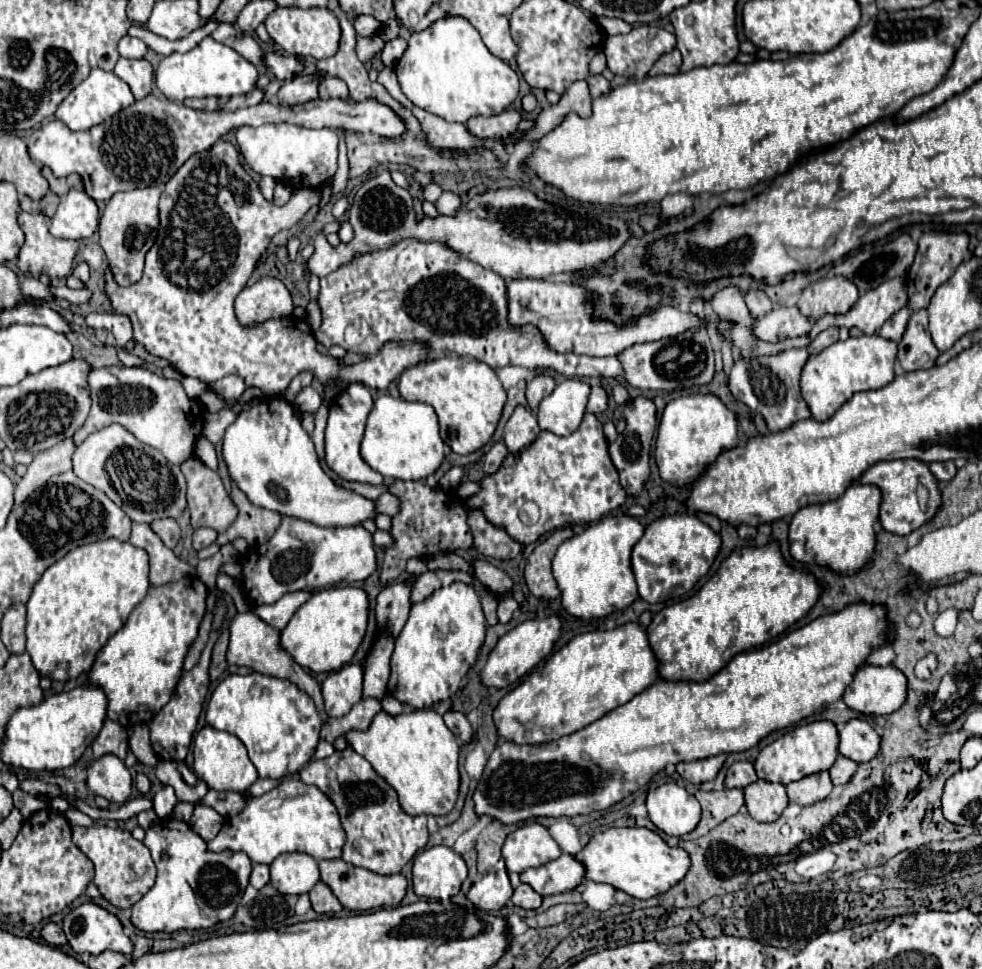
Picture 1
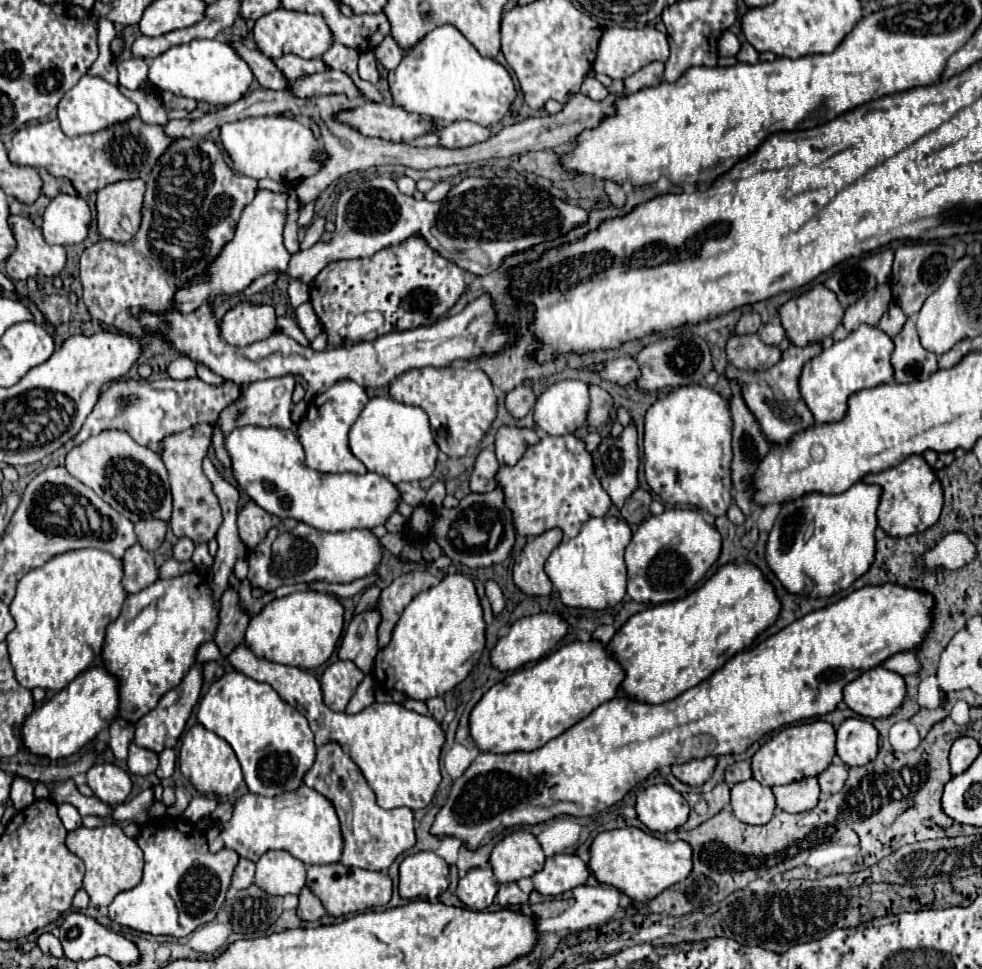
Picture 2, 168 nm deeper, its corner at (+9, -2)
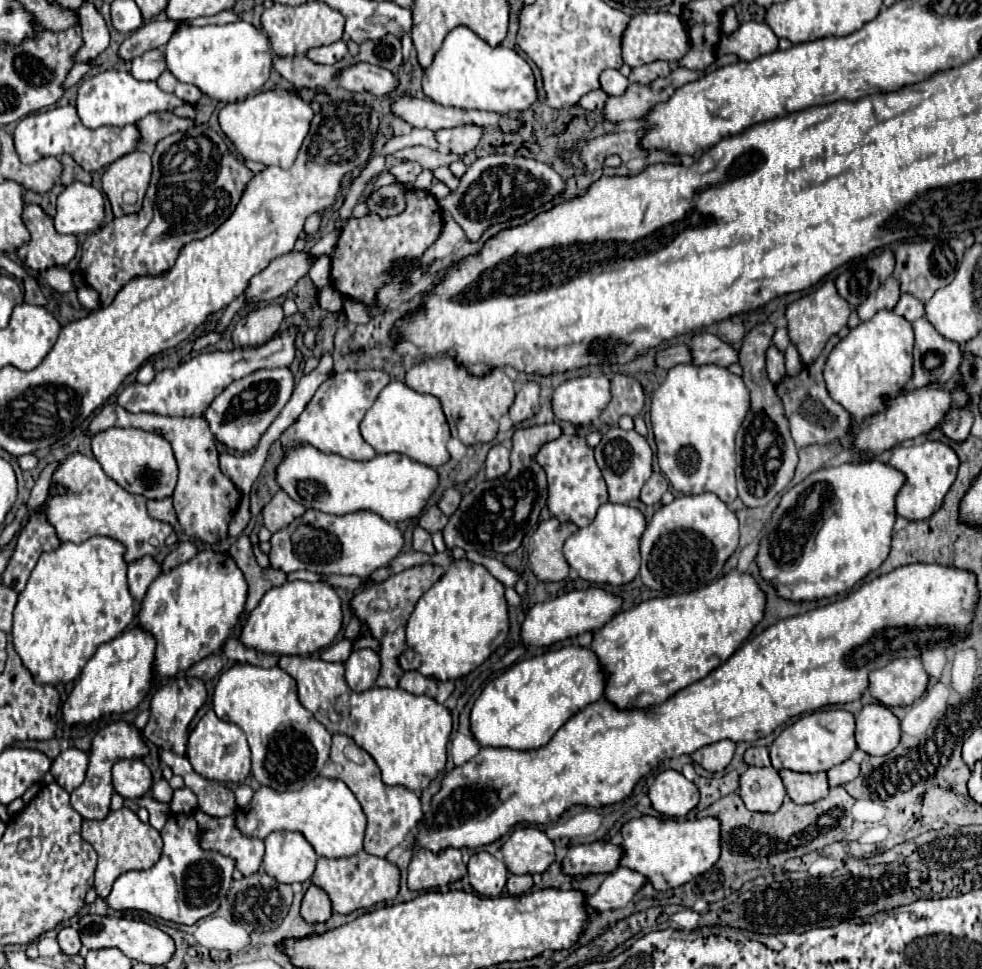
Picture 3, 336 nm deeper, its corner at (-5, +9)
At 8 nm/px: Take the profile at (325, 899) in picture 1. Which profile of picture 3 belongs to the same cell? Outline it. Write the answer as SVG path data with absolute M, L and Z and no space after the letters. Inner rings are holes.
M309 886L305 896L303 896L303 902L301 902L301 918L305 922L327 922L331 916L331 900L329 896L317 888L317 886Z

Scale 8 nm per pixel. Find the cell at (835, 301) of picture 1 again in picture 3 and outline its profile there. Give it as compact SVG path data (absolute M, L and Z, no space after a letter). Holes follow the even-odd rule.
M831 280L823 282L817 292L809 294L809 296L803 296L803 298L799 298L793 304L787 306L787 312L785 312L785 316L787 316L787 328L791 324L791 336L789 338L797 346L803 364L815 362L815 358L819 356L819 352L825 348L827 340L833 334L837 334L847 324L849 312L851 312L849 304L837 294L835 284Z

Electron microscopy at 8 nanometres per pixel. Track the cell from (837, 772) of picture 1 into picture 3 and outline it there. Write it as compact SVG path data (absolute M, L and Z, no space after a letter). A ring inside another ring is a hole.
M845 760L843 764L837 764L837 766L833 766L833 768L827 772L829 786L847 784L847 782L855 780L857 776L859 776L859 764L855 764L853 760Z

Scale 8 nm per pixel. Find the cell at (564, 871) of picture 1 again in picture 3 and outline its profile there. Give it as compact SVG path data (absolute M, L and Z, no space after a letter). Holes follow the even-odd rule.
M597 840L591 844L579 844L569 848L563 858L563 872L569 876L585 874L607 874L619 868L623 848L611 844L609 840Z

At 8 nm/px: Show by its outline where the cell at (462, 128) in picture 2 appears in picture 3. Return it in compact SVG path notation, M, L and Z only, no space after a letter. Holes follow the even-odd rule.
M457 126L457 128L435 132L435 140L439 142L439 146L449 148L457 156L471 152L481 140L481 136L483 136L483 128L479 126Z

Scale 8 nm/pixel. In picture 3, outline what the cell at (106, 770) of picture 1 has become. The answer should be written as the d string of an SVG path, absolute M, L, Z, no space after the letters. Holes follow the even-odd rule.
M137 758L119 760L113 766L113 786L123 798L137 800L147 794L151 784L153 784L151 772L143 764L143 760L137 760Z

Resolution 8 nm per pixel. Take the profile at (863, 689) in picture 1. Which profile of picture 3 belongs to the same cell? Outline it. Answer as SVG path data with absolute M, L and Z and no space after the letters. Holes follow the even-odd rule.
M897 658L885 668L871 672L869 692L885 706L909 706L927 688L929 674L921 658Z

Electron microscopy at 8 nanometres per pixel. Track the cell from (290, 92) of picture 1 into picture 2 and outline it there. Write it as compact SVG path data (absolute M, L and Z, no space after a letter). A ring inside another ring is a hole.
M333 69L315 73L315 75L305 75L305 79L295 79L289 83L289 91L299 99L331 95L331 93L343 93L349 99L361 95L359 89L353 85L353 81L345 73L333 71Z

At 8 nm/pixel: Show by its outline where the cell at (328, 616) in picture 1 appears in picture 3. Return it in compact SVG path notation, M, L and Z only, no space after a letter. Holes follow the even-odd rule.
M287 582L271 588L259 606L249 612L247 624L241 628L241 644L265 654L313 654L329 646L341 630L341 600L325 582Z

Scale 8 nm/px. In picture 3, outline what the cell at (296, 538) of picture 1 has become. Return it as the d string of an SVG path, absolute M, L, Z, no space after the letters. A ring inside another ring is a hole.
M307 510L305 520L299 518L299 526L289 526L279 530L271 538L271 566L283 572L311 570L317 574L355 574L369 576L371 572L387 566L403 548L403 534L395 524L389 524L375 512L359 510L343 516L323 514L317 510ZM305 526L307 532L295 538L297 528Z

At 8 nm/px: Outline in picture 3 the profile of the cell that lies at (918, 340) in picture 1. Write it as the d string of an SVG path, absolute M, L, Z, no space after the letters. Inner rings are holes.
M919 318L913 324L915 330L915 366L913 386L925 388L931 384L949 384L961 362L959 344L943 338L927 318Z

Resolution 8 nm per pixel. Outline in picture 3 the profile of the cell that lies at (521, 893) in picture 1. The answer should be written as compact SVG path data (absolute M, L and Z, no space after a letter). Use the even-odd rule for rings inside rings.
M511 874L509 880L507 880L507 892L509 892L511 896L525 894L527 890L531 890L531 886L533 886L533 878L531 878L529 874L525 874L525 876L515 876L515 874Z

